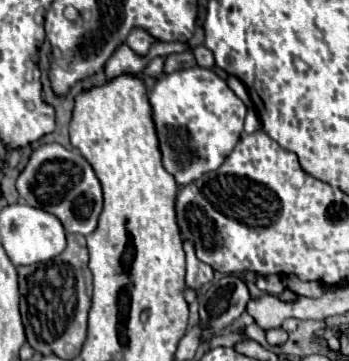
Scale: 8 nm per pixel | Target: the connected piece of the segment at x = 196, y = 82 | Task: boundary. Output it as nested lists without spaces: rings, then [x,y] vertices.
[[[195,66],[163,74],[153,86],[149,100],[153,106],[163,166],[175,176],[179,186],[201,178],[205,172],[217,170],[241,138],[247,108],[227,82],[207,68]]]

